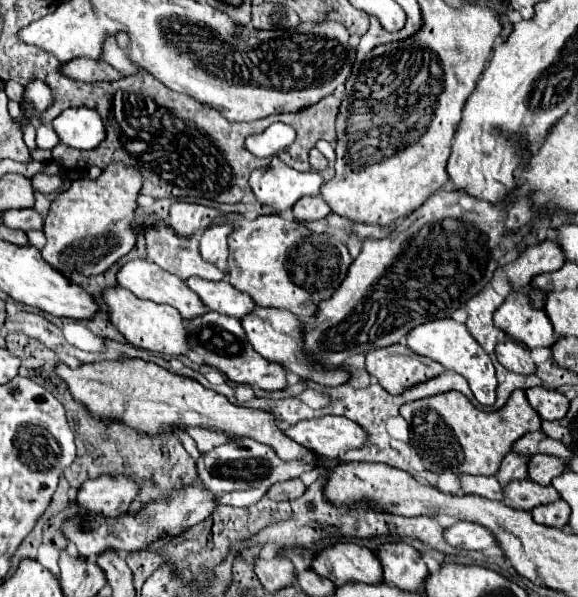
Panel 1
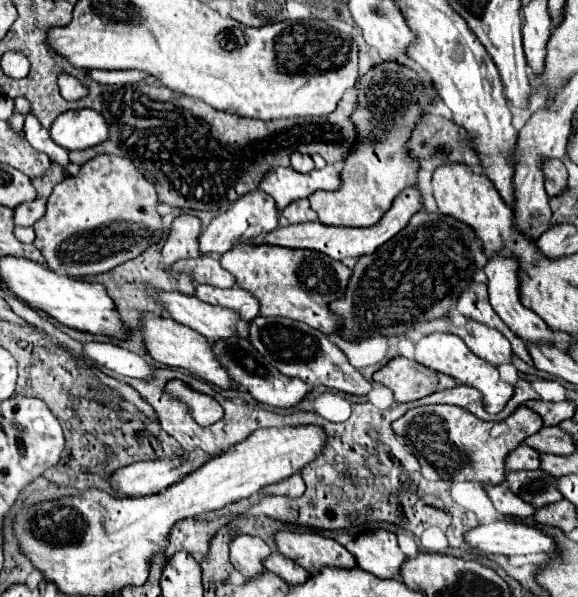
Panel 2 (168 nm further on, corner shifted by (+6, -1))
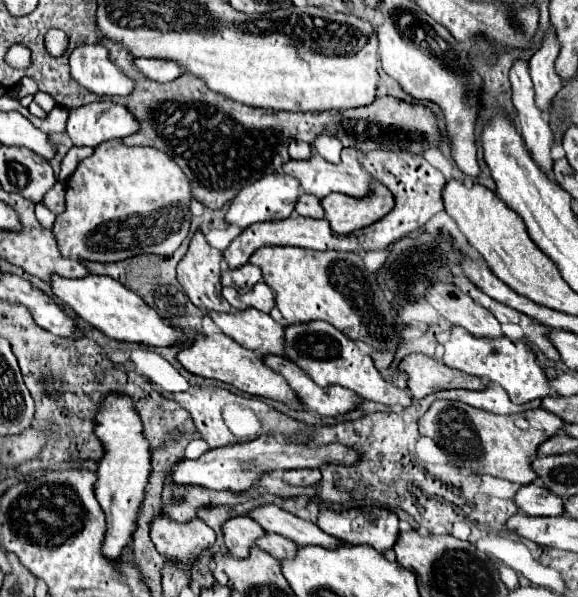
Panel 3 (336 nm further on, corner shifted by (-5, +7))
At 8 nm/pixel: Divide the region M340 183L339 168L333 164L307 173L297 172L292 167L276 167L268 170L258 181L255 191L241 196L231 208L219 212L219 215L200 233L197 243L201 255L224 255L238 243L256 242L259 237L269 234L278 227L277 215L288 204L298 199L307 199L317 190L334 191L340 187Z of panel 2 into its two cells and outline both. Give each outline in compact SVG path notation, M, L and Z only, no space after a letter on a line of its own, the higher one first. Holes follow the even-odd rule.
M327 164L324 168L300 173L292 167L268 170L257 183L257 189L273 198L277 211L298 199L307 199L317 190L334 191L340 187L339 168Z
M256 189L244 196L229 209L219 212L214 220L200 233L198 245L201 255L221 254L232 250L238 243L256 242L261 236L265 236L278 227L277 215L279 211L272 197L265 195L260 189Z

